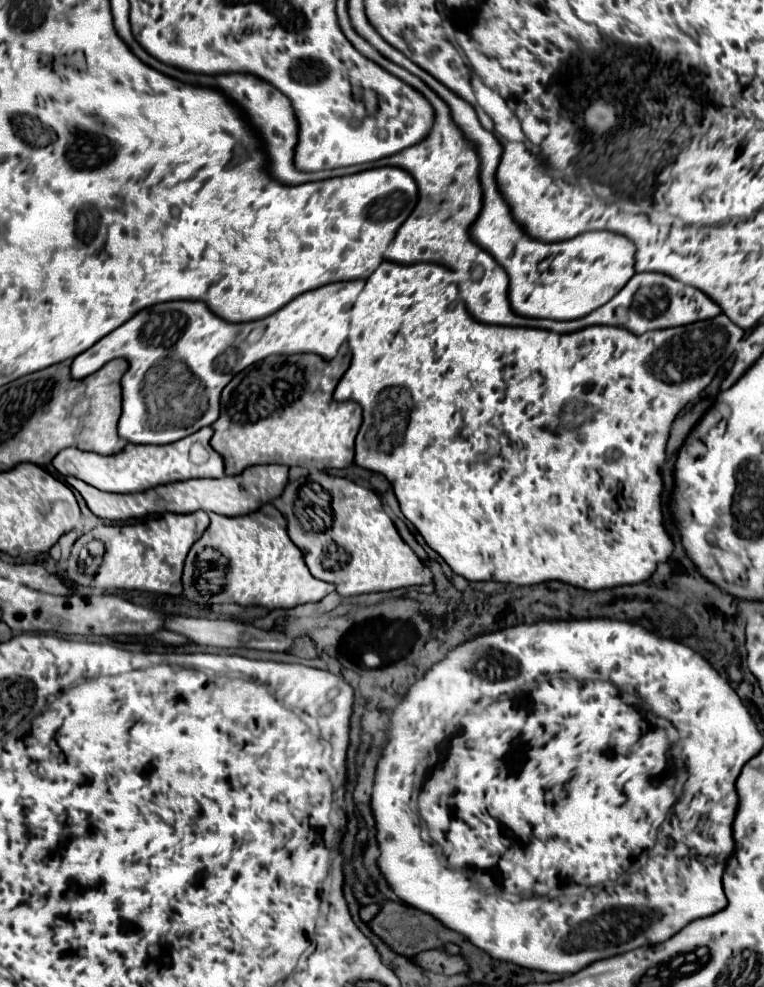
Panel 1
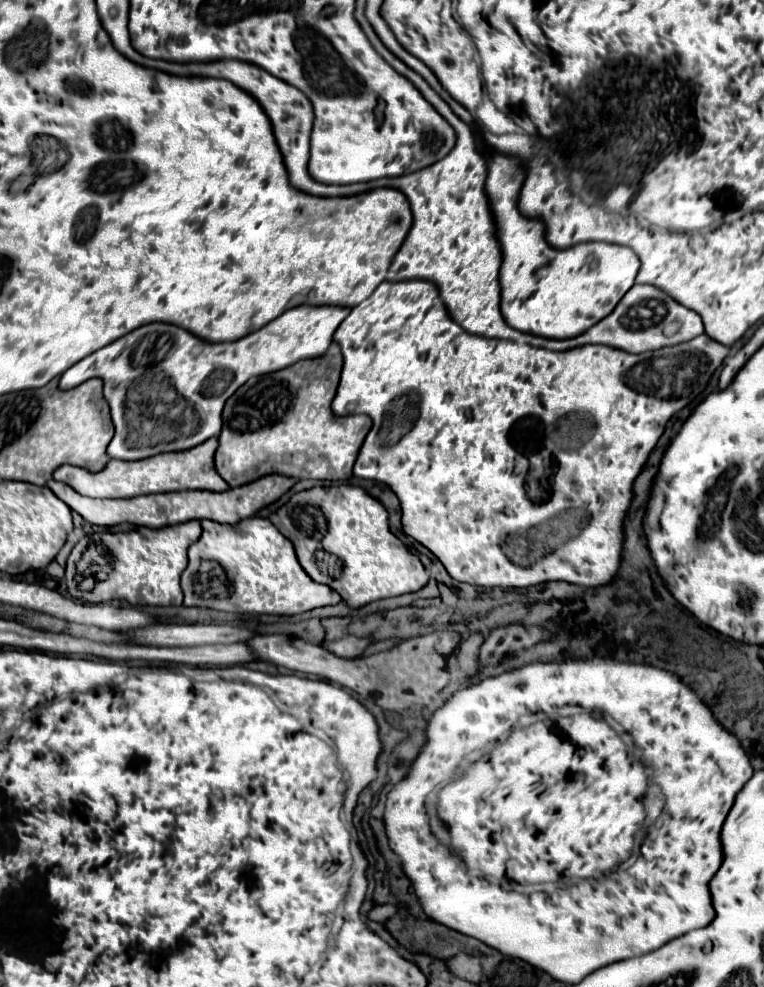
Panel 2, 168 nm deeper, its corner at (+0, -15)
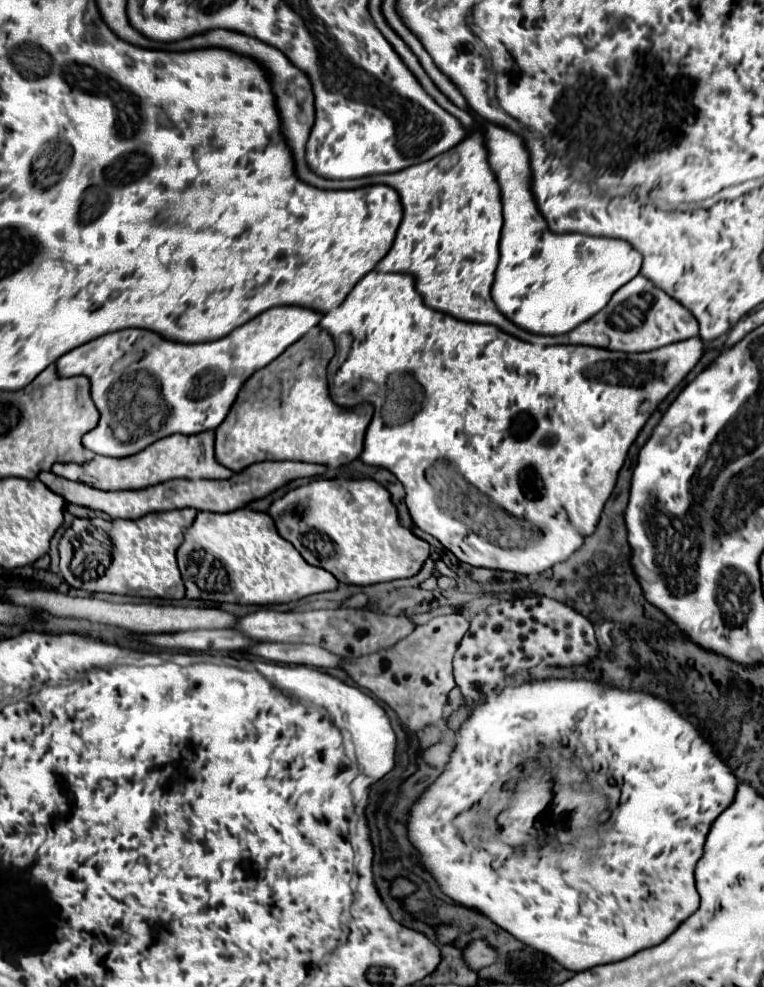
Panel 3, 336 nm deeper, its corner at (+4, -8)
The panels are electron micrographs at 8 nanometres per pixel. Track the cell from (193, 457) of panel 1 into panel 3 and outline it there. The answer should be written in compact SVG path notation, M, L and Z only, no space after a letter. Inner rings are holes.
M214 431L198 433L198 437L186 437L186 435L170 435L162 441L156 441L154 445L146 447L142 453L128 455L122 459L114 457L102 457L96 455L88 463L56 463L52 465L52 471L60 477L66 477L70 481L86 483L90 487L102 489L102 491L122 491L122 489L144 489L150 485L158 485L170 479L228 479L234 473L226 467L222 467L214 459Z

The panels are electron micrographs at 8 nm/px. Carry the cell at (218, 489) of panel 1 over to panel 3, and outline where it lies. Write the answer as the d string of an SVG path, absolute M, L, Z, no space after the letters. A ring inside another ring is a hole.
M262 461L246 467L244 471L236 473L230 479L224 481L208 481L208 479L174 479L166 481L154 487L138 489L138 491L98 491L94 487L88 487L84 483L76 483L64 477L54 475L52 471L42 471L38 479L52 489L54 493L62 495L68 503L104 511L114 519L140 519L148 513L162 513L162 511L172 511L172 509L184 509L184 507L194 507L198 511L214 511L214 513L228 513L236 511L238 507L244 507L246 503L254 499L262 499L268 493L276 491L278 487L290 483L292 479L300 477L314 477L322 475L326 471L324 465L312 465L312 463L296 463L296 461Z

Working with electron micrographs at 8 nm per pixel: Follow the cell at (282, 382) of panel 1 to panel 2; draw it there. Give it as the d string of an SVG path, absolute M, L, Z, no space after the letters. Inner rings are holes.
M336 342L320 358L300 360L278 372L250 378L234 392L222 412L224 426L216 450L216 470L234 488L264 474L282 474L310 480L348 480L358 450L372 428L370 416L336 416L330 408L342 372L342 354Z

